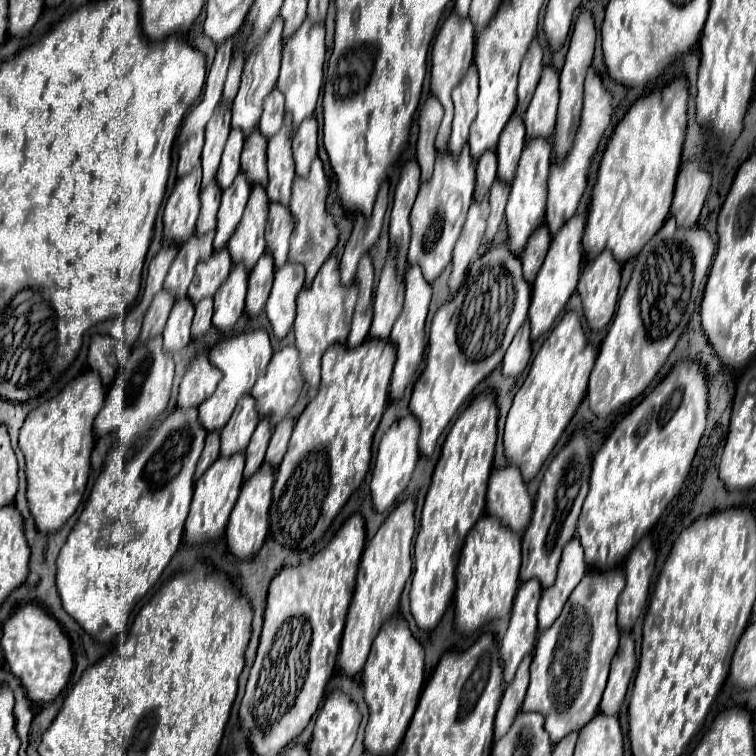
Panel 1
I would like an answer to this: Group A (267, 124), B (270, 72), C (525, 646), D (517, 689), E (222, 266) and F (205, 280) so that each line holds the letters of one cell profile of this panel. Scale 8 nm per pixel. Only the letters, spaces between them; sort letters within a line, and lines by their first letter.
A
B
C
D
E F

